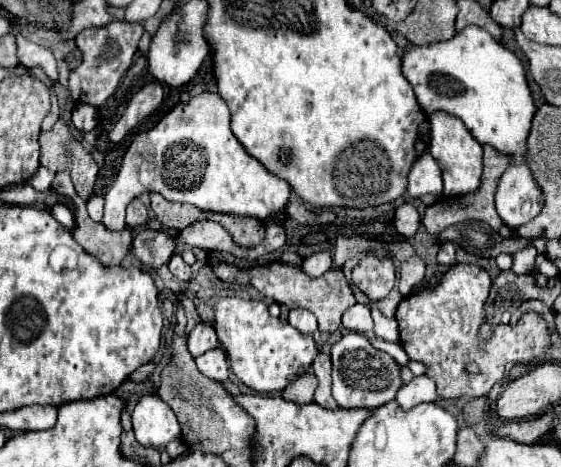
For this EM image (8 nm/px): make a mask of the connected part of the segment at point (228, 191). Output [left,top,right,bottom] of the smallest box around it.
[101,92,291,232]

